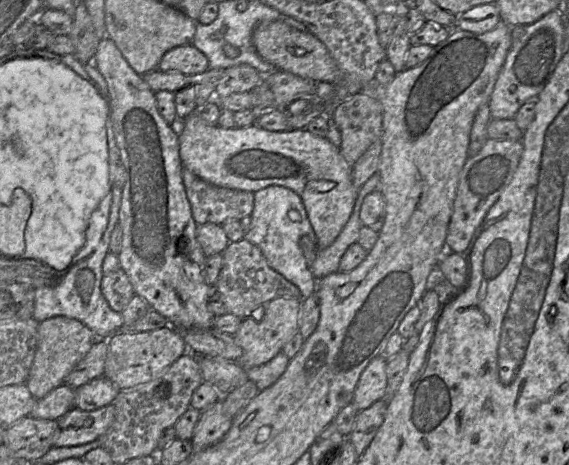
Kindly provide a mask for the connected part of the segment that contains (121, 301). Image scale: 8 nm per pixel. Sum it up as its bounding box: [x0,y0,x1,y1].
[101,268,135,314]

